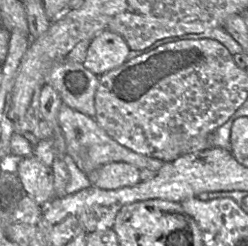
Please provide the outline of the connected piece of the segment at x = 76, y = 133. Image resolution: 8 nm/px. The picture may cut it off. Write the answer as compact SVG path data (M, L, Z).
M62 103L58 114L59 125L64 133L66 150L76 166L85 174L96 170L102 165L112 162L124 162L136 168L157 172L164 161L138 154L117 143L97 123L95 118L88 117Z

